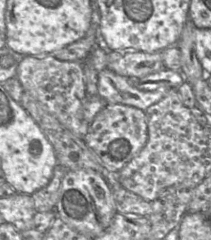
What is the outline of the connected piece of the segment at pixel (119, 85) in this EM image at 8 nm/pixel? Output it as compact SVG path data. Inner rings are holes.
M105 68L98 73L98 96L108 104L123 104L145 111L166 96L171 87L160 87L154 91L138 89L133 79L120 76Z

